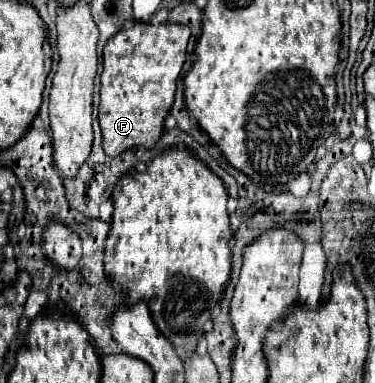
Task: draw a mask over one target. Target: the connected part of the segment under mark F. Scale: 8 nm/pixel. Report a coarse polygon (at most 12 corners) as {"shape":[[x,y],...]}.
{"shape":[[132,23],[104,45],[104,151],[164,133],[190,29]]}

